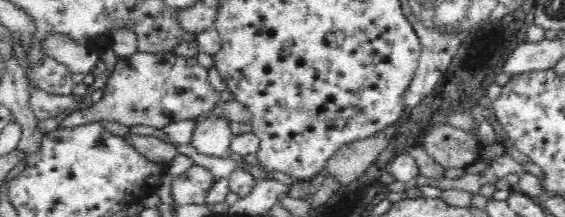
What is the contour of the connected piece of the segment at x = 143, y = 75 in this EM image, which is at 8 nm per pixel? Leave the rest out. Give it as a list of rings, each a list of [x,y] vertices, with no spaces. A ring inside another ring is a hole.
[[[136,52],[120,58],[109,74],[103,96],[84,110],[68,114],[59,128],[74,128],[93,122],[118,122],[162,129],[170,123],[196,120],[210,113],[220,101],[220,92],[208,82],[208,68],[202,67],[196,57],[184,57],[170,52]]]

